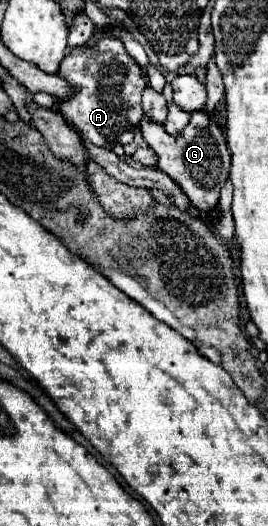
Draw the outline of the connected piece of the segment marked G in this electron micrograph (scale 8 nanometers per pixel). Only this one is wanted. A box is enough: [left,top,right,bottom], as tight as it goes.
[140,110,230,212]

